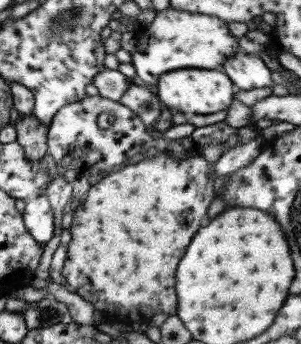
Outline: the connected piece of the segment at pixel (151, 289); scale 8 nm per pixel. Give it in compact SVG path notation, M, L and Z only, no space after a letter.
M260 138L234 145L223 151L214 165L214 175L208 179L208 163L199 154L189 159L178 159L167 153L118 168L100 179L85 192L84 201L73 206L74 213L68 228L70 242L66 246L66 259L60 270L68 294L78 295L92 304L122 306L130 304L130 314L153 316L156 313L170 314L176 306L174 296L174 270L186 244L200 228L200 220L206 214L208 205L216 196L213 180L220 175L236 172L256 158L261 151Z

